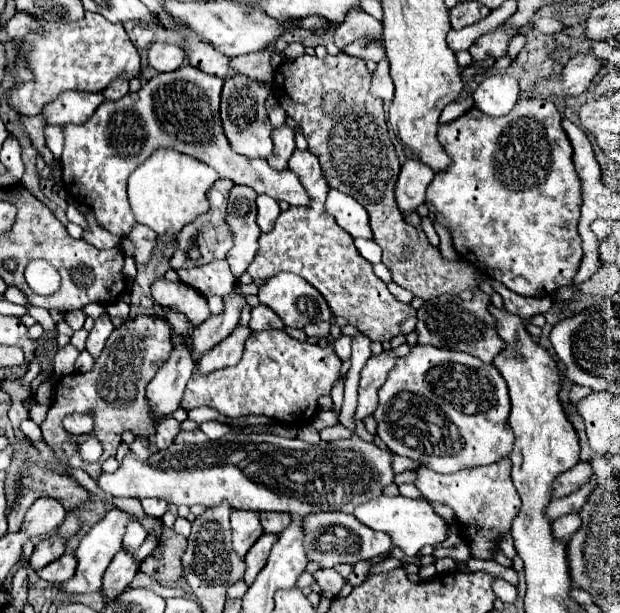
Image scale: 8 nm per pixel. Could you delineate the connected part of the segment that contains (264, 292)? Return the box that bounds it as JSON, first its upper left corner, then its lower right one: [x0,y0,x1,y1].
[257,272,333,328]

